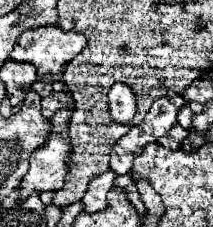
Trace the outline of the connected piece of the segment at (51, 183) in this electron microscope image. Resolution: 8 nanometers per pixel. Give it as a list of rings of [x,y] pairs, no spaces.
[[[61,109],[49,119],[51,131],[45,145],[37,147],[31,153],[31,167],[21,181],[21,201],[29,197],[31,191],[57,191],[65,185],[65,173],[69,171],[69,153],[73,153],[69,145],[69,121],[73,117],[71,109]]]

